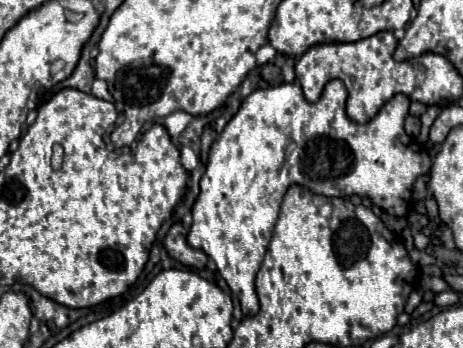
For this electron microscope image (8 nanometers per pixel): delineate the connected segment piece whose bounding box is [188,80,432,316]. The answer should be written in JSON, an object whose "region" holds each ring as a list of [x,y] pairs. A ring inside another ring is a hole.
{"region":[[[340,80],[328,82],[326,88],[324,88],[324,92],[322,92],[322,98],[318,102],[314,102],[314,104],[304,98],[302,88],[300,88],[298,82],[294,82],[294,84],[280,84],[276,88],[266,88],[266,90],[254,90],[242,102],[238,114],[226,124],[226,128],[222,130],[220,138],[212,144],[210,158],[208,158],[208,164],[206,164],[206,172],[204,172],[204,176],[200,180],[200,196],[196,198],[194,206],[192,206],[194,224],[190,226],[190,232],[188,232],[188,244],[192,248],[200,248],[204,254],[208,254],[216,262],[218,272],[222,274],[222,278],[230,286],[230,292],[240,300],[244,316],[254,316],[258,312],[258,298],[256,298],[256,290],[254,290],[254,278],[256,278],[256,272],[258,272],[258,268],[262,264],[262,258],[266,254],[266,246],[268,246],[270,236],[272,236],[272,224],[276,224],[282,196],[286,194],[286,190],[288,190],[290,184],[300,184],[302,188],[308,188],[312,194],[320,194],[320,196],[332,196],[332,198],[360,196],[360,198],[368,198],[370,202],[374,202],[378,208],[382,208],[384,212],[388,212],[392,216],[406,216],[408,210],[410,210],[410,194],[412,194],[412,186],[414,186],[416,178],[422,176],[422,174],[426,174],[430,170],[430,166],[432,166],[430,156],[424,150],[420,150],[418,144],[412,142],[412,138],[404,132],[404,118],[408,114],[408,106],[410,106],[408,96],[396,94],[392,100],[388,100],[388,104],[384,104],[384,108],[380,108],[380,112],[368,124],[356,124],[356,122],[348,120],[344,106],[346,106],[346,88],[344,88],[344,84]]]}

